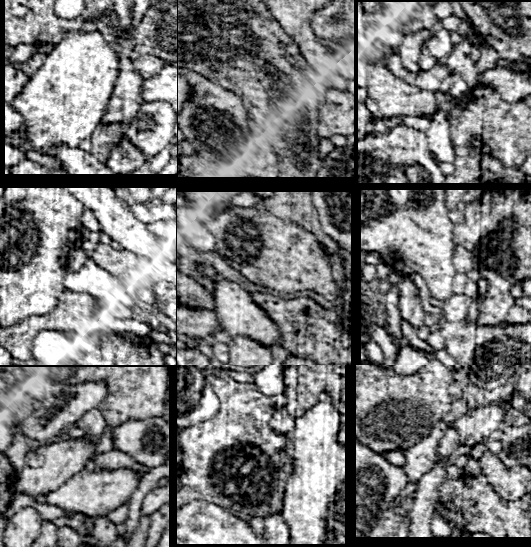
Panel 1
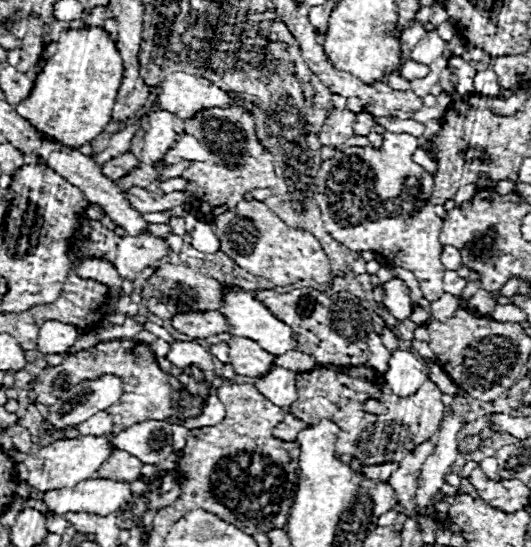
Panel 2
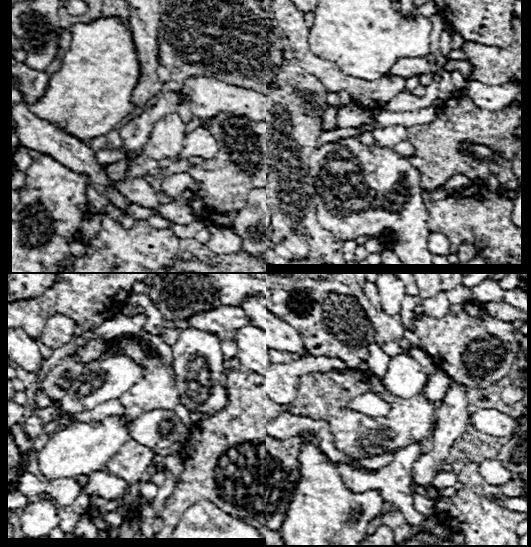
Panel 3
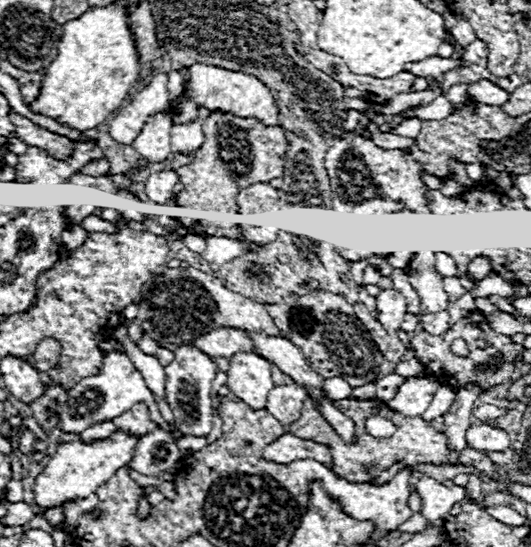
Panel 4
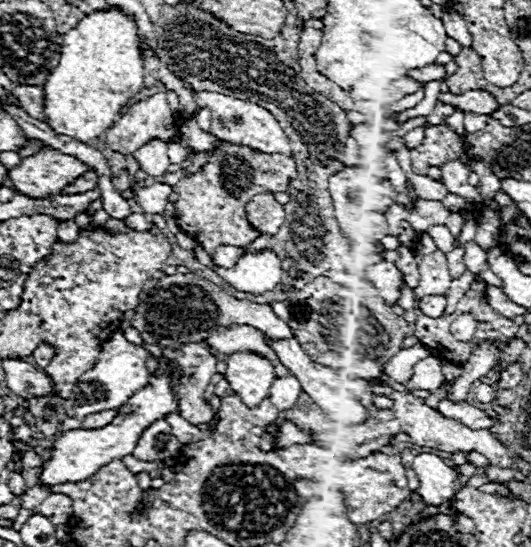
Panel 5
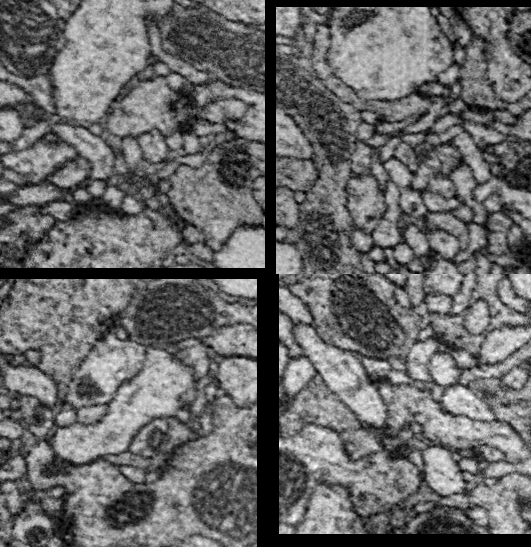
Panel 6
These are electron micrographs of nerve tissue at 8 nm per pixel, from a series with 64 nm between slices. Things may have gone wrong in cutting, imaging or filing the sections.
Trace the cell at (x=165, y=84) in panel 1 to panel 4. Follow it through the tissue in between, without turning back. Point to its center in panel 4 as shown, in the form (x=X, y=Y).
(x=217, y=89)

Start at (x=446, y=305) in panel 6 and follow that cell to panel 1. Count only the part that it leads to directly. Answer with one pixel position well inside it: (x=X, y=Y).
(x=456, y=309)

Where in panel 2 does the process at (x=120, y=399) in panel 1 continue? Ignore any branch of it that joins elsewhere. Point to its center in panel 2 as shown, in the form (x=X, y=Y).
(x=146, y=389)

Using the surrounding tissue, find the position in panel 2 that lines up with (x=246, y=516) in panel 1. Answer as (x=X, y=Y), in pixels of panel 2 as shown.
(x=251, y=524)

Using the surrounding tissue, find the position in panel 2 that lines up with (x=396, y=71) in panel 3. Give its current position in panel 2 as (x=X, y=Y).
(x=406, y=81)

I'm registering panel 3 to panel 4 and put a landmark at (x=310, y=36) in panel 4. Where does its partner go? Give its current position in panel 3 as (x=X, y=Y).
(x=300, y=43)

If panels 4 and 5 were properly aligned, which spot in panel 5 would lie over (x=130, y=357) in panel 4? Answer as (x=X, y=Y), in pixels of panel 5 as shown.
(x=129, y=354)

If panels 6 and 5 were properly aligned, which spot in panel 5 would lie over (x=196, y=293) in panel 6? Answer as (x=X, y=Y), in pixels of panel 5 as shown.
(x=204, y=295)

